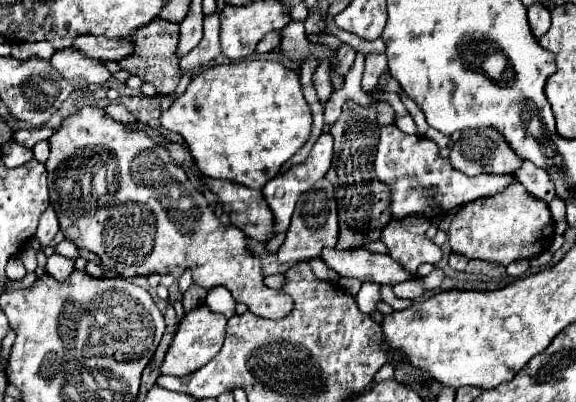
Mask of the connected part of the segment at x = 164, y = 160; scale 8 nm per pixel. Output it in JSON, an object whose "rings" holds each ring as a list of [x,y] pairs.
{"rings":[[[83,106],[79,112],[71,114],[71,116],[67,116],[67,118],[63,120],[61,128],[57,128],[55,134],[49,138],[49,144],[51,144],[51,154],[49,154],[49,160],[45,162],[45,166],[47,166],[47,172],[49,172],[49,176],[51,176],[51,180],[49,180],[49,198],[51,198],[51,206],[55,208],[55,214],[57,214],[57,218],[59,218],[59,224],[61,224],[61,230],[63,230],[65,238],[67,238],[69,242],[73,242],[77,248],[85,248],[85,250],[95,252],[107,268],[113,268],[113,270],[115,270],[117,274],[121,274],[121,276],[135,276],[135,274],[145,274],[145,276],[149,276],[149,274],[153,274],[153,272],[159,272],[159,274],[175,274],[175,276],[179,278],[181,272],[191,266],[191,270],[193,270],[193,282],[195,282],[195,284],[199,284],[199,286],[203,286],[203,288],[225,286],[225,288],[233,294],[235,302],[247,304],[247,308],[249,308],[253,314],[257,314],[257,316],[275,318],[275,320],[277,320],[277,318],[283,318],[283,316],[287,316],[287,314],[291,312],[291,308],[293,308],[291,298],[289,298],[287,294],[283,294],[283,292],[279,292],[279,290],[275,292],[275,290],[271,290],[271,288],[267,288],[267,286],[263,284],[261,262],[259,262],[259,258],[255,258],[255,256],[247,250],[245,234],[243,234],[239,228],[235,228],[235,226],[229,226],[229,232],[227,232],[227,226],[223,226],[223,224],[215,218],[213,208],[209,208],[207,200],[203,198],[203,194],[201,194],[201,190],[199,190],[199,184],[193,184],[193,182],[187,178],[187,174],[185,174],[179,166],[173,164],[173,160],[171,160],[169,154],[167,154],[167,150],[165,150],[163,146],[155,144],[147,134],[143,134],[143,132],[127,132],[123,124],[119,124],[119,122],[111,120],[109,116],[105,116],[105,112],[103,112],[101,108]]]}

